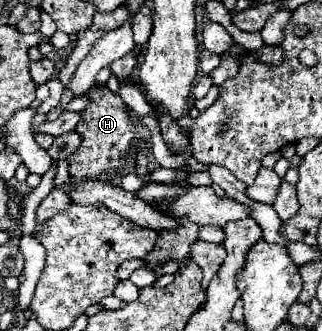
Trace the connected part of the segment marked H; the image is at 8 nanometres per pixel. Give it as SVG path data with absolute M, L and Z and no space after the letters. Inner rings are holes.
M93 82L93 88L89 88L85 96L89 98L89 104L85 110L81 110L83 120L75 128L75 132L81 136L81 144L77 152L67 158L69 176L99 178L109 170L121 170L127 166L127 154L135 144L135 122L131 112L127 112L127 106L123 106L121 96L111 94L105 84Z

